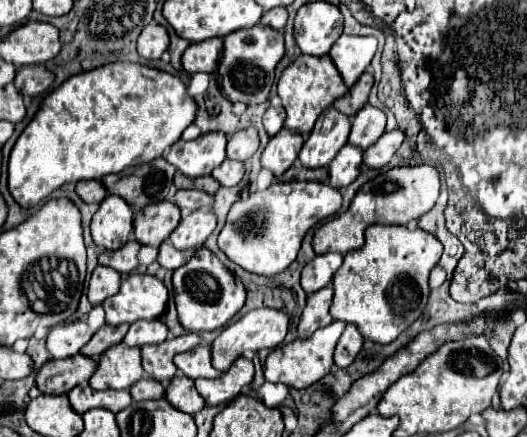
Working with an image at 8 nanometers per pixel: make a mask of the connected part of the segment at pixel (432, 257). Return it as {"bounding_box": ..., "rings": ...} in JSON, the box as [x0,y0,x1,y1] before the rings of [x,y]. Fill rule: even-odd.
{"bounding_box":[330,224,442,344],"rings":[[[372,224],[366,228],[366,242],[362,248],[352,250],[344,256],[342,266],[334,274],[334,300],[330,314],[334,320],[356,324],[360,334],[378,344],[390,344],[404,332],[424,310],[428,302],[428,274],[442,256],[442,242],[422,228],[408,230],[408,226]]]}

